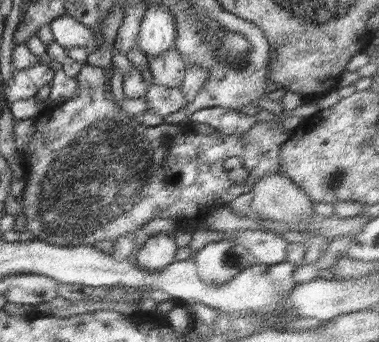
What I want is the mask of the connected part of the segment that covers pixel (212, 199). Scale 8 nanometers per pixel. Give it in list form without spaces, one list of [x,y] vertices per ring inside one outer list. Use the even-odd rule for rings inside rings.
[[[88,63],[82,64],[80,70],[77,72],[75,76],[77,79],[77,83],[79,83],[79,90],[77,90],[78,94],[73,98],[69,99],[61,106],[61,110],[51,110],[51,114],[49,114],[49,120],[47,120],[47,124],[45,124],[45,128],[43,128],[43,124],[38,124],[37,128],[39,128],[39,132],[35,134],[35,144],[29,144],[26,148],[31,148],[31,154],[27,154],[26,152],[21,152],[21,156],[25,159],[27,163],[27,182],[22,191],[22,205],[23,205],[23,213],[25,213],[26,224],[25,228],[31,230],[34,234],[34,238],[37,240],[41,240],[43,242],[51,243],[52,245],[57,246],[68,246],[75,247],[76,245],[101,245],[101,243],[105,240],[117,240],[117,237],[121,237],[124,234],[135,232],[135,229],[141,228],[145,223],[148,223],[153,218],[179,218],[179,216],[197,216],[203,215],[207,216],[216,206],[226,206],[232,200],[235,200],[241,194],[245,194],[245,192],[250,192],[251,187],[255,184],[255,181],[263,175],[271,174],[272,172],[277,172],[280,169],[280,158],[279,152],[281,151],[281,146],[287,142],[289,136],[293,134],[293,131],[288,131],[287,129],[283,129],[283,124],[281,120],[271,121],[271,122],[257,122],[251,129],[244,132],[243,135],[237,134],[235,132],[230,134],[222,134],[219,130],[216,130],[214,134],[199,134],[189,132],[189,130],[185,130],[185,128],[180,128],[180,126],[176,124],[168,124],[162,123],[156,126],[146,126],[143,123],[138,123],[134,117],[131,117],[125,112],[125,110],[121,109],[120,106],[114,101],[114,96],[111,93],[111,77],[107,74],[107,70],[103,69],[99,66],[89,65]],[[49,134],[81,134],[79,138],[75,138],[69,146],[65,146],[65,148],[61,148],[61,150],[57,150],[57,152],[53,152],[53,150],[49,150],[47,146],[45,146],[45,138],[49,138]],[[239,157],[243,159],[244,167],[249,172],[249,177],[243,182],[233,182],[231,178],[229,178],[228,170],[225,169],[223,162],[227,158],[235,158]]]

